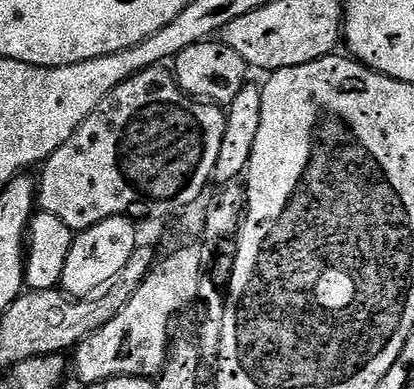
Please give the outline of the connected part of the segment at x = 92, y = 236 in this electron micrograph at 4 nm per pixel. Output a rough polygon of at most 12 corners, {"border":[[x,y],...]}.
{"border":[[117,215],[77,232],[61,290],[100,289],[140,246]]}

